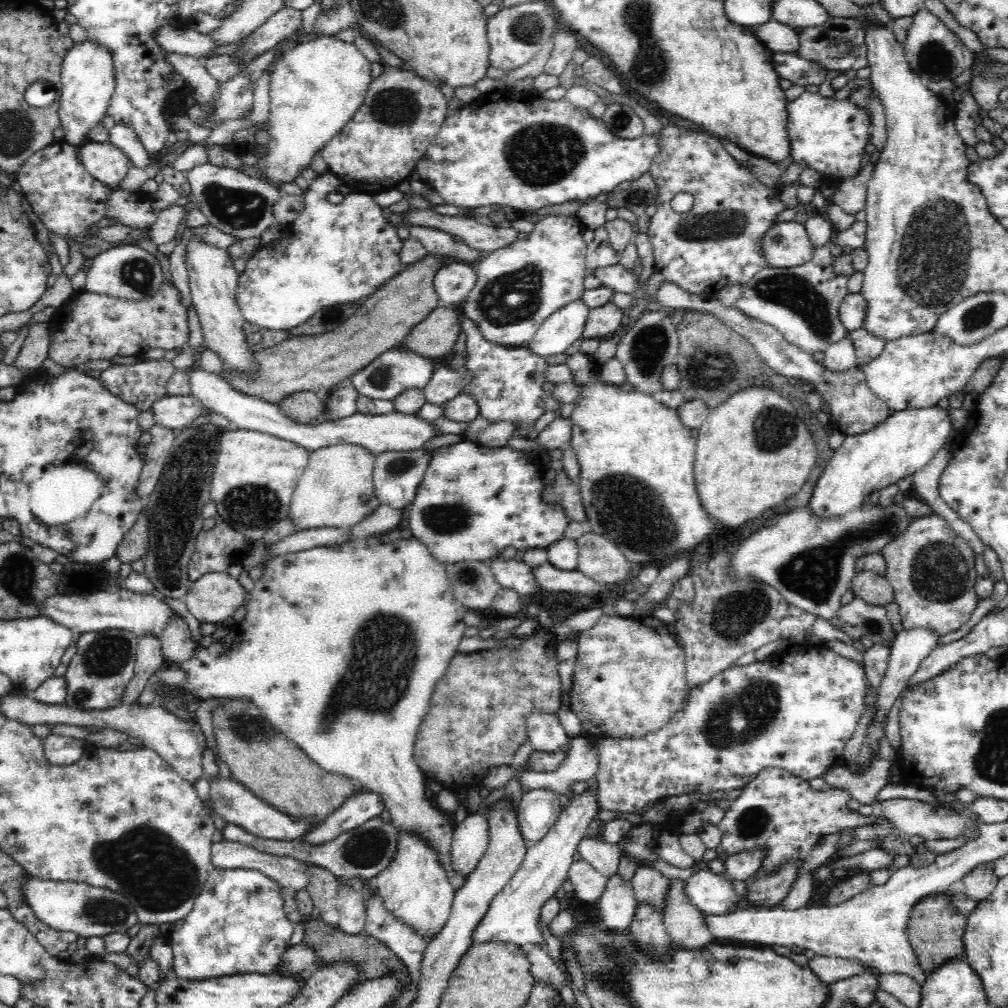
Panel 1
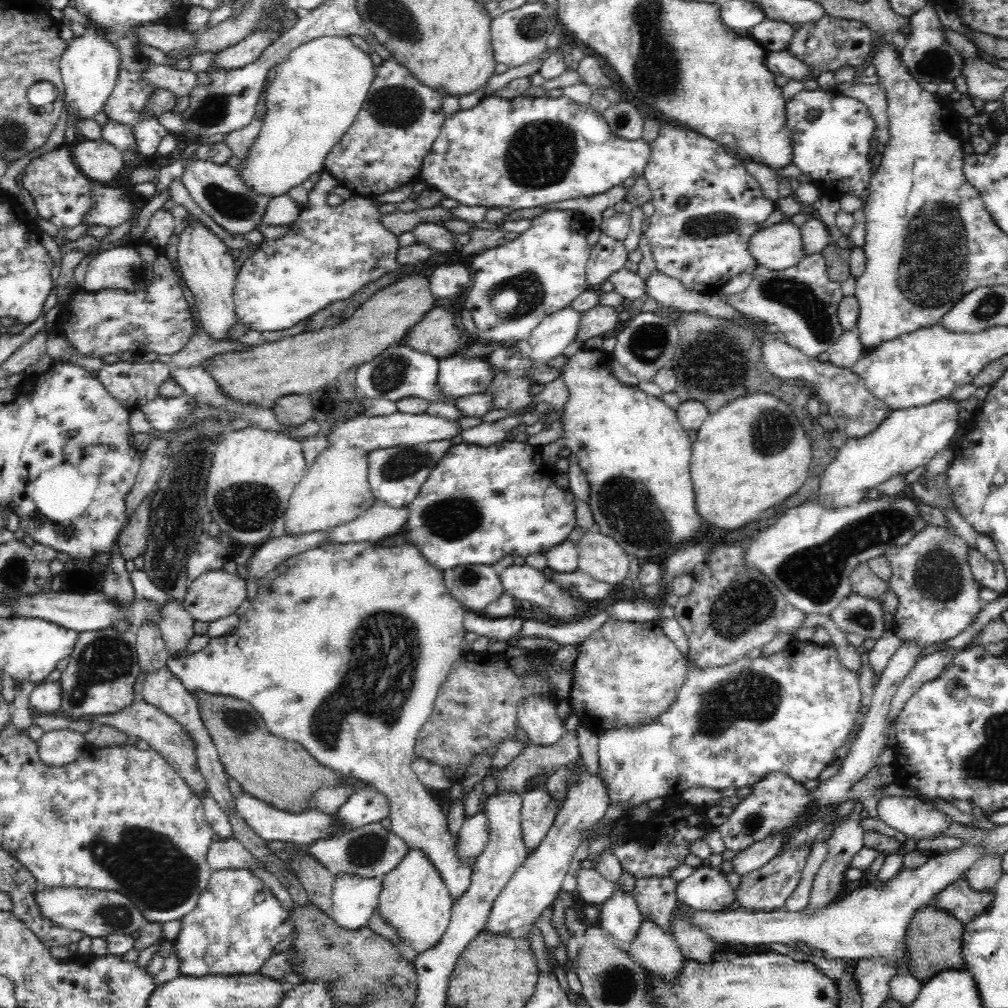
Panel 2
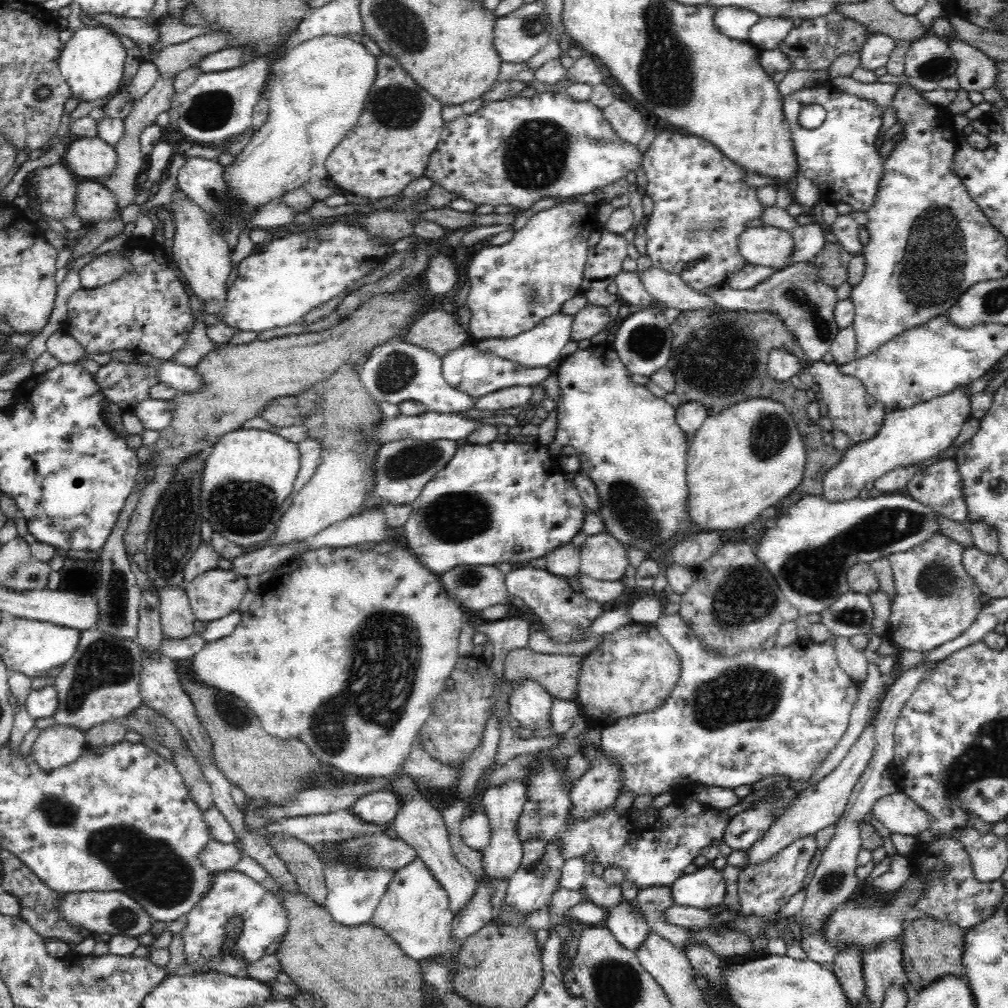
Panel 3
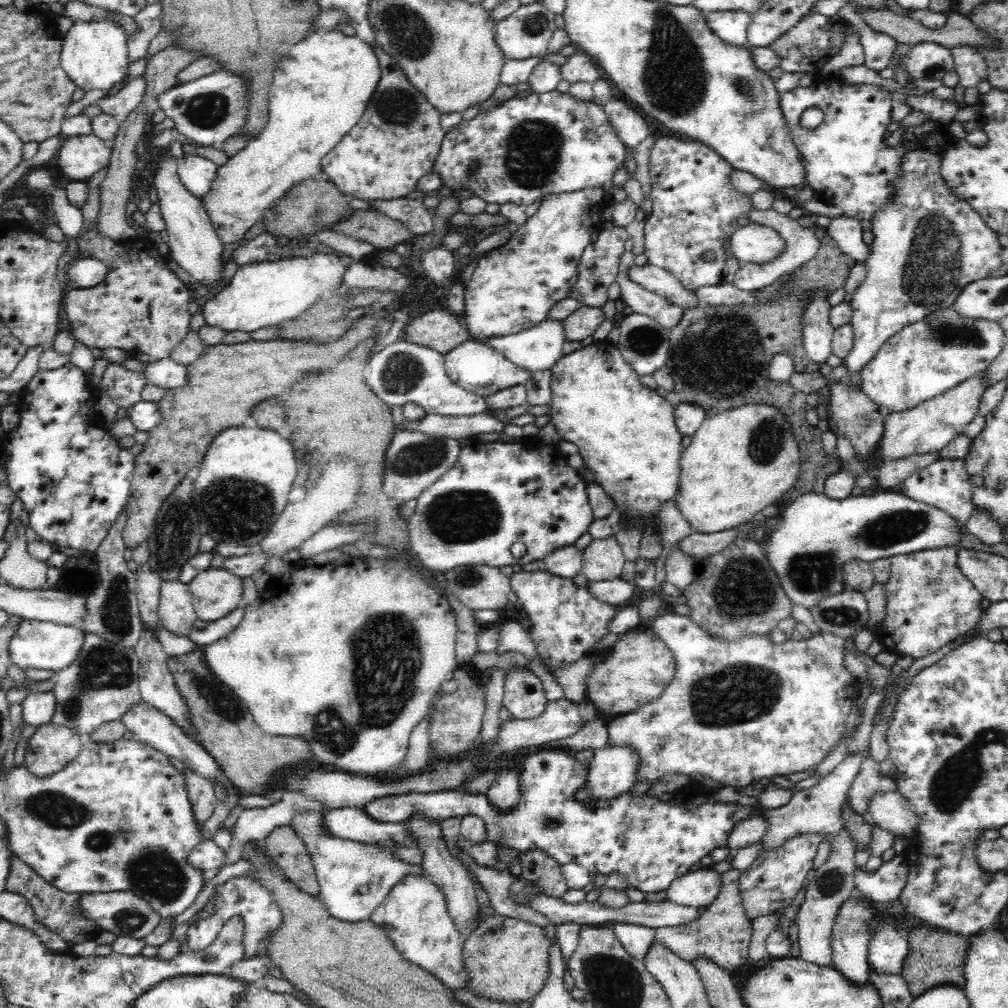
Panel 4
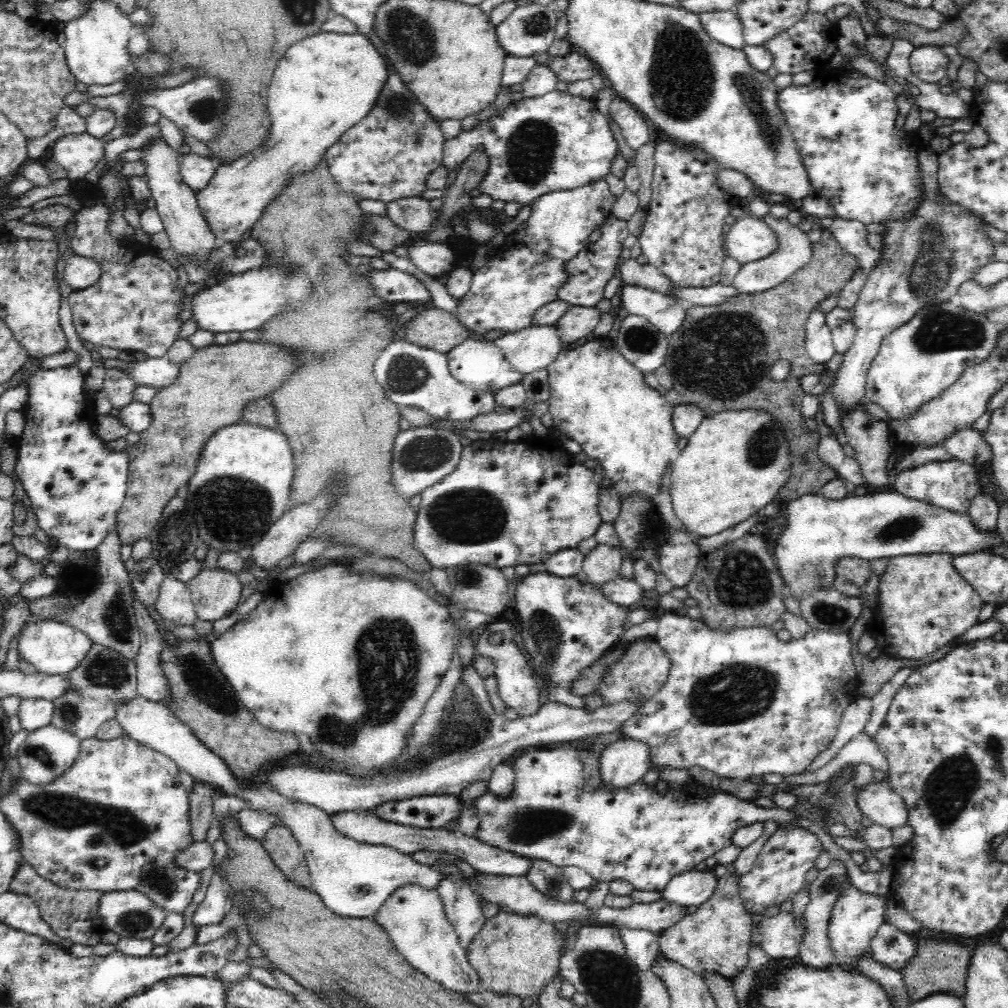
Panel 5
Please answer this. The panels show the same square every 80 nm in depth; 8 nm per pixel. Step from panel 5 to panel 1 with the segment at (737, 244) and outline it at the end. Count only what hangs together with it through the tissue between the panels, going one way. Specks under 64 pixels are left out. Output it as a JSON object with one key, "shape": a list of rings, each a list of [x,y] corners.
{"shape":[[[778,221],[762,238],[763,255],[773,268],[791,268],[808,262],[816,250],[804,224]]]}

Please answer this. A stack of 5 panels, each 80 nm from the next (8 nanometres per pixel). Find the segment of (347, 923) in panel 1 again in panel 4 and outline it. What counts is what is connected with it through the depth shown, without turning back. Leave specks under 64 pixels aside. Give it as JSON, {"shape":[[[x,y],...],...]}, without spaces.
{"shape":[[[314,811],[298,813],[292,817],[290,824],[311,854],[322,889],[319,899],[326,905],[332,917],[339,921],[350,923],[370,921],[374,909],[381,905],[383,898],[386,898],[396,882],[400,882],[404,874],[423,871],[422,865],[406,864],[392,857],[391,841],[387,841],[383,847],[378,847],[334,838],[322,827],[322,816],[322,813]]]}

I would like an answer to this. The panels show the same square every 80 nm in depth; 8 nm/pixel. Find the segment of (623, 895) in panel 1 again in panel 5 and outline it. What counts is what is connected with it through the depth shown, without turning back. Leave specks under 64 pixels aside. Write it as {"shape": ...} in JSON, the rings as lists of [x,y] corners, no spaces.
{"shape":[[[618,927],[618,933],[626,954],[635,964],[637,971],[649,975],[650,964],[654,962],[660,948],[658,933],[626,927]]]}

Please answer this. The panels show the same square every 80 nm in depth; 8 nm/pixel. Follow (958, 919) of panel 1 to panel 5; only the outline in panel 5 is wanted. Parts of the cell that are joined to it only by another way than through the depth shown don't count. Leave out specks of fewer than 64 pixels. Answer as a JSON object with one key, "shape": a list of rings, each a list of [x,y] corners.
{"shape":[[[918,938],[913,940],[916,954],[906,962],[903,981],[912,1002],[926,998],[932,992],[951,992],[963,996],[965,992],[966,970],[970,964],[972,949],[963,942],[948,939]]]}

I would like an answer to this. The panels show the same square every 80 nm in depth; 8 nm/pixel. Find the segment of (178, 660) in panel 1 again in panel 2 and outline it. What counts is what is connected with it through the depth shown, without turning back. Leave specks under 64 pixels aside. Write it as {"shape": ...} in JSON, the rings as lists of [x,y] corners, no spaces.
{"shape":[[[170,599],[162,606],[162,622],[159,624],[161,638],[165,643],[168,658],[182,658],[182,652],[194,637],[195,622],[179,600]]]}

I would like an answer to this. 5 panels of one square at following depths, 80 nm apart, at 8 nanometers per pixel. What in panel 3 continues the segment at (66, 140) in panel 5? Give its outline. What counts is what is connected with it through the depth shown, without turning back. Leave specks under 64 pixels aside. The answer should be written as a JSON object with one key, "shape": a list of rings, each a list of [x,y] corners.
{"shape":[[[99,137],[75,138],[62,158],[80,180],[98,182],[110,178],[118,164],[118,153],[114,146]]]}

